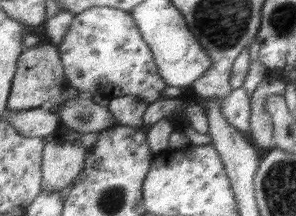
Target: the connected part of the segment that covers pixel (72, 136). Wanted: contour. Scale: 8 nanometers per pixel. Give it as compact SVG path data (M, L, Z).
M68 127L42 150L42 190L61 191L83 170L89 148L79 140L82 134Z

